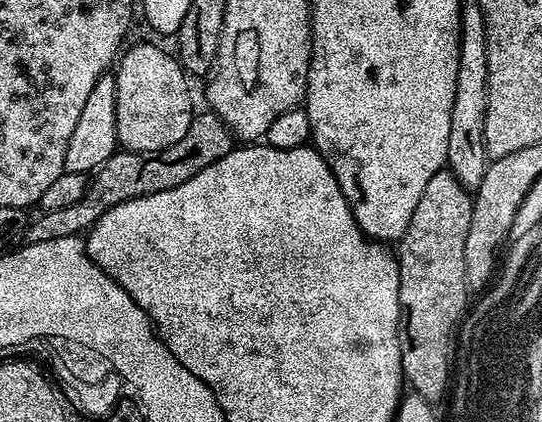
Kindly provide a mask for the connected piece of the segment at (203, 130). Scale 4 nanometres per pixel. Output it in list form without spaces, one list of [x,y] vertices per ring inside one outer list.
[[[206,109],[204,113],[195,114],[192,125],[176,145],[168,145],[168,149],[160,149],[152,153],[127,151],[119,149],[107,163],[93,172],[84,197],[76,201],[76,205],[68,205],[68,209],[56,209],[39,214],[39,219],[29,224],[24,232],[26,243],[52,241],[69,235],[81,236],[89,232],[98,220],[112,205],[120,205],[124,201],[132,201],[136,197],[148,197],[152,193],[164,193],[164,189],[176,189],[176,185],[184,185],[200,169],[208,169],[220,157],[224,157],[236,146],[235,136],[226,122],[213,111]]]

